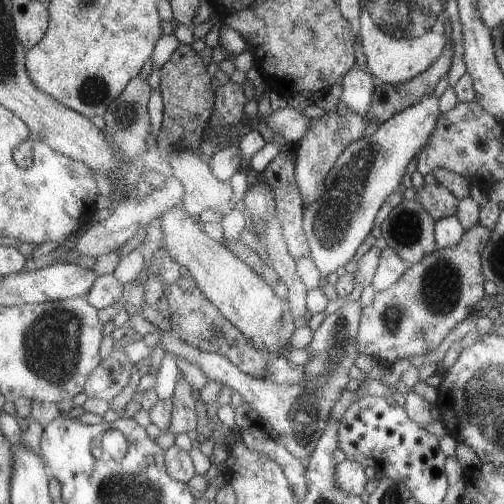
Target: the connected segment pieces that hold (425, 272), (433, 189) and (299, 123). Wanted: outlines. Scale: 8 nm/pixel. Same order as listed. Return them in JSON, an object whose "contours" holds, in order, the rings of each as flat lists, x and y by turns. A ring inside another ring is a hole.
{"contours":[[[478,224,466,232,462,242,457,247,438,248,432,254,425,256,404,273,404,276,392,288,385,291,376,291,375,298,364,308,364,314,360,323,360,330,356,337,356,352,372,357,379,364,390,366,399,358,413,359,433,354,439,350,443,340,449,336,449,332,461,324,465,318,471,318,473,309,485,292,486,277,482,268,482,253,492,238,492,231],[415,324,427,324,428,334,425,339,415,336,413,326]],[[427,183,415,189,414,200,423,204,423,207,437,222,446,217,456,215,460,200,457,196,440,183]],[[287,106,273,111,266,118,266,122,271,130,282,135,288,144,297,144,307,135,314,121]]]}

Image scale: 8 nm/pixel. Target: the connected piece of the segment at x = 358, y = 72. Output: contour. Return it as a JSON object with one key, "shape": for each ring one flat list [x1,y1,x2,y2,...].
{"shape":[[354,67,342,80,341,102,356,114,371,116,371,106,378,85,377,79,366,68]]}

